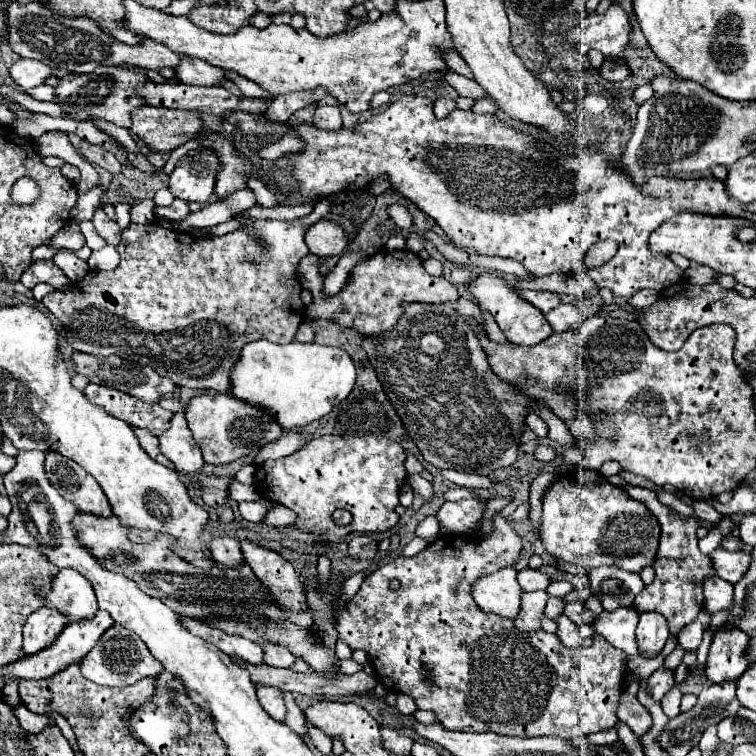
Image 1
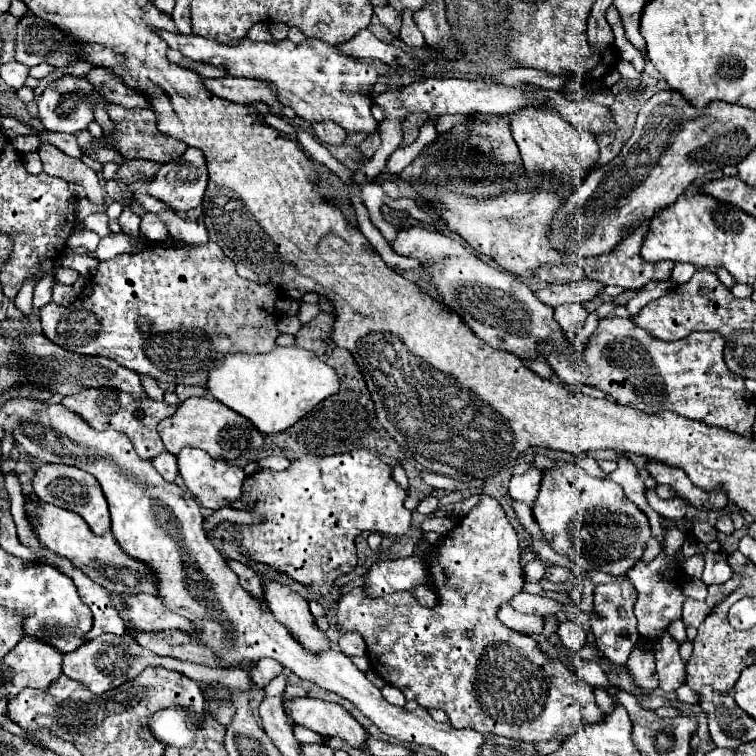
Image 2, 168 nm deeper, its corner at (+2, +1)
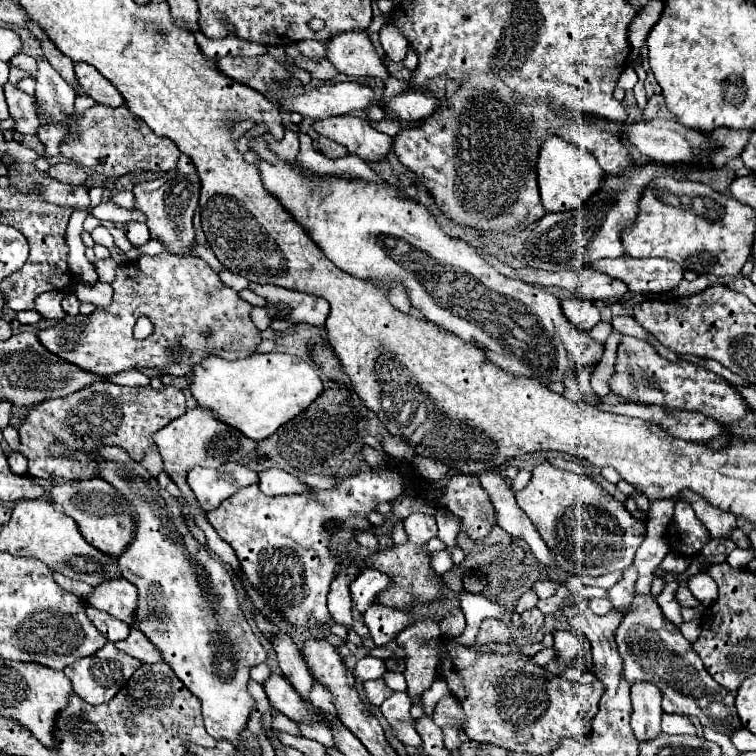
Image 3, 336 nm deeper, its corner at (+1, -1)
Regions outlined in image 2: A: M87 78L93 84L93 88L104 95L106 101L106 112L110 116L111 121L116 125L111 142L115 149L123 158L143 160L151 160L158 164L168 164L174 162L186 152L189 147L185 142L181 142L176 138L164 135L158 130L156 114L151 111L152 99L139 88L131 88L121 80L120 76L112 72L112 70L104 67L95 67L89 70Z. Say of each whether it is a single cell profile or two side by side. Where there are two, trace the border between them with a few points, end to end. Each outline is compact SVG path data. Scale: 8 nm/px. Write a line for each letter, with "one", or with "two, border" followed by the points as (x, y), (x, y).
A: two, border (106, 103), (118, 103), (129, 108), (150, 108)

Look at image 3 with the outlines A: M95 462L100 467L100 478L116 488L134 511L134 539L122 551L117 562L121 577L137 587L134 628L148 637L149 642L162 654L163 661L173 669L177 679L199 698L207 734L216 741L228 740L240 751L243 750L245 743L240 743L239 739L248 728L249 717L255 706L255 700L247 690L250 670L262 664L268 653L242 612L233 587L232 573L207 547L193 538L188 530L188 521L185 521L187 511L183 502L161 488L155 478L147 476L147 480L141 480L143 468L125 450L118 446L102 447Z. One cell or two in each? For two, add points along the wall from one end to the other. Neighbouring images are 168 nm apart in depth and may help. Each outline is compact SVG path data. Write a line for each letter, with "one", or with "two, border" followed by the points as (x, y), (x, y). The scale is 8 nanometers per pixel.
A: one

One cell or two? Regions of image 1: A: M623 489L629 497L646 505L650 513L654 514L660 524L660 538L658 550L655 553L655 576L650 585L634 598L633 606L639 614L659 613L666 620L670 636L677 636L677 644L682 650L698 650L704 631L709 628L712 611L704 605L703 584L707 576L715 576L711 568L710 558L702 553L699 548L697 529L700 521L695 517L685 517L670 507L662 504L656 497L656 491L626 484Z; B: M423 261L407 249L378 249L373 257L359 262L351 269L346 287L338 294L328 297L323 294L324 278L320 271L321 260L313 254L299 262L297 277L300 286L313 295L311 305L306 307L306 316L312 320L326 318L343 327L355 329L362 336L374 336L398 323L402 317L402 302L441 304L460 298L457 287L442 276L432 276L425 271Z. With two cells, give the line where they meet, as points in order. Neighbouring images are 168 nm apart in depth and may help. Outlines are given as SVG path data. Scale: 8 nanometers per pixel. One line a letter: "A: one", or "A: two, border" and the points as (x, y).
A: two, border (705, 607), (677, 633), (677, 636)
B: one

